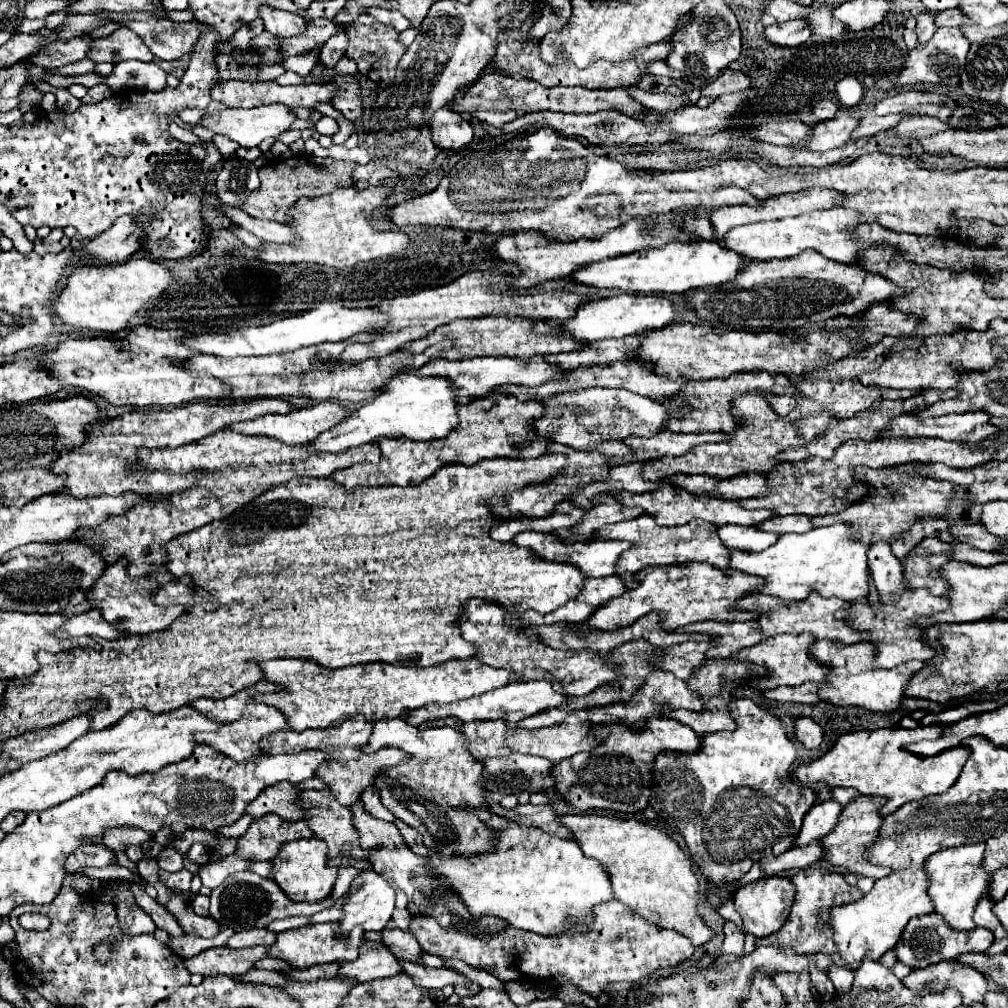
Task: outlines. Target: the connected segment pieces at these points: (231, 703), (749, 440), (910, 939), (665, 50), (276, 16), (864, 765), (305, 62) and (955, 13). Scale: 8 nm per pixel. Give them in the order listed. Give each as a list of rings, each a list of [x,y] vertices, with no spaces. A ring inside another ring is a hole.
[[[257,682],[255,686],[245,688],[245,690],[233,694],[233,696],[229,696],[229,698],[223,698],[223,700],[197,698],[191,706],[193,706],[197,712],[205,714],[207,718],[211,718],[211,720],[215,720],[215,722],[233,722],[233,720],[237,720],[237,718],[243,714],[245,706],[253,702],[251,696],[263,694],[263,692],[267,692],[267,682]]]
[[[743,394],[737,396],[731,402],[733,416],[737,418],[737,436],[735,432],[729,432],[729,438],[725,442],[717,444],[699,444],[681,458],[677,458],[677,474],[705,474],[705,476],[715,476],[715,478],[731,478],[737,476],[739,472],[759,472],[767,474],[775,460],[775,456],[791,446],[807,444],[813,440],[819,432],[827,430],[829,422],[833,420],[829,414],[809,414],[801,416],[799,410],[793,410],[787,416],[775,414],[765,398],[761,394]]]
[[[927,914],[927,916],[909,920],[909,924],[905,926],[893,952],[899,962],[917,970],[917,968],[927,968],[931,964],[937,964],[941,960],[953,960],[965,952],[985,952],[993,944],[993,940],[995,940],[993,932],[987,928],[973,928],[969,932],[959,932],[953,928],[947,928],[947,924],[943,924],[941,916]]]
[[[669,36],[665,42],[659,42],[659,44],[649,44],[647,48],[645,48],[645,52],[641,54],[641,58],[643,58],[643,62],[657,62],[657,60],[667,60],[667,56],[673,52],[673,40],[671,40],[673,36]]]
[[[263,4],[259,8],[259,16],[261,16],[263,24],[265,24],[265,30],[275,34],[275,36],[289,38],[289,36],[297,36],[297,34],[305,32],[305,20],[301,16],[297,16],[297,14],[277,10],[273,6]]]
[[[933,724],[933,726],[919,726],[915,730],[881,728],[881,730],[863,730],[863,732],[843,734],[835,742],[835,746],[829,752],[825,752],[821,758],[817,758],[811,764],[797,766],[795,776],[801,784],[823,780],[831,788],[843,786],[843,788],[855,788],[861,794],[885,796],[887,802],[879,808],[879,814],[887,816],[895,812],[899,806],[903,806],[905,802],[943,794],[955,784],[957,776],[961,774],[961,768],[965,766],[969,758],[967,748],[957,746],[927,758],[919,758],[903,748],[905,744],[911,744],[911,742],[935,740],[937,736],[941,736],[941,732],[943,732],[943,726]]]
[[[318,44],[310,52],[295,56],[288,56],[283,59],[282,65],[286,70],[293,71],[301,77],[307,76],[312,68],[318,63],[318,57],[323,44]]]
[[[951,8],[947,12],[939,12],[935,16],[935,24],[937,26],[955,26],[955,28],[961,28],[961,26],[975,26],[973,20],[967,20],[967,16],[963,16],[957,8]]]

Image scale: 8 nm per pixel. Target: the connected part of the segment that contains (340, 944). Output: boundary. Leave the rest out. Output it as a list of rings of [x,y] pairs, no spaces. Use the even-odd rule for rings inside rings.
[[[337,922],[329,924],[309,924],[293,930],[285,930],[277,934],[277,940],[273,946],[269,946],[269,956],[285,960],[287,964],[295,968],[309,968],[315,964],[327,964],[327,962],[343,962],[343,960],[355,960],[359,956],[359,946],[365,942],[363,940],[363,930],[355,928],[349,936],[339,936],[337,934]]]

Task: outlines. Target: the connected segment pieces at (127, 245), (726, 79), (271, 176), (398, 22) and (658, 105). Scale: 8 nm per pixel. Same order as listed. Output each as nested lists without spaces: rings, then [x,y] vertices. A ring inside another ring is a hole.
[[[123,216],[115,220],[113,228],[103,232],[101,236],[93,238],[85,252],[89,252],[101,264],[125,262],[131,254],[141,248],[141,240],[145,238],[145,230],[137,224],[135,216]]]
[[[727,70],[713,82],[701,88],[702,96],[717,98],[723,94],[734,93],[750,87],[750,79],[746,72]]]
[[[293,156],[287,160],[281,160],[281,158],[273,160],[259,170],[261,186],[245,198],[241,208],[253,218],[269,218],[269,220],[283,222],[287,220],[287,212],[291,210],[291,204],[295,204],[301,196],[315,198],[339,186],[353,186],[353,180],[351,180],[353,168],[355,168],[353,162],[337,162],[333,158]]]
[[[369,8],[367,10],[371,16],[375,16],[379,22],[387,24],[387,26],[393,26],[395,30],[405,30],[405,28],[411,28],[411,24],[407,22],[407,18],[401,14],[401,12],[395,12],[395,10],[383,10],[383,8]]]
[[[631,86],[627,90],[633,94],[633,98],[641,100],[641,104],[645,108],[651,108],[651,110],[663,110],[663,112],[665,110],[679,110],[679,108],[687,108],[691,104],[685,94],[683,96],[671,96],[667,92],[651,94],[651,92],[645,92],[645,90],[637,88],[637,86]]]

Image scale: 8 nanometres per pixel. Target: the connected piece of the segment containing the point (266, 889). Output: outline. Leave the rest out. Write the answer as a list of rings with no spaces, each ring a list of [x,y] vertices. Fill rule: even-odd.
[[[341,868],[337,882],[333,886],[333,892],[331,892],[331,896],[327,896],[327,900],[321,900],[315,904],[293,904],[291,900],[287,900],[287,896],[283,896],[279,886],[271,878],[261,878],[253,872],[237,872],[211,892],[211,908],[209,908],[211,918],[215,918],[221,926],[233,928],[237,932],[237,930],[247,930],[247,928],[263,928],[269,922],[287,918],[287,916],[313,916],[319,910],[331,908],[349,890],[349,886],[357,874],[361,874],[361,872],[355,872],[355,868]]]

